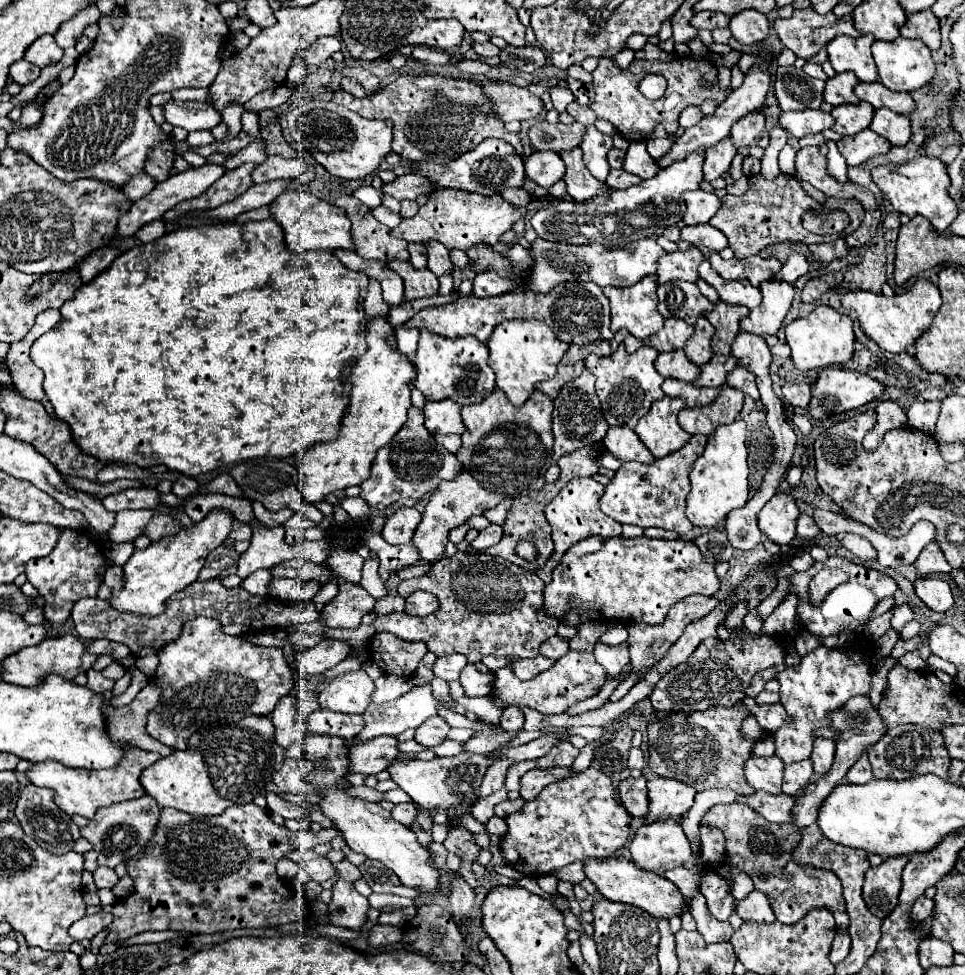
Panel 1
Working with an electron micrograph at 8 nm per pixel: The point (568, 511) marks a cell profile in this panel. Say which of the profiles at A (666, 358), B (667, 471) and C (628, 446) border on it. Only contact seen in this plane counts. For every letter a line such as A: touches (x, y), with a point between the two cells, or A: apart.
A: apart
B: touches (604, 512)
C: apart

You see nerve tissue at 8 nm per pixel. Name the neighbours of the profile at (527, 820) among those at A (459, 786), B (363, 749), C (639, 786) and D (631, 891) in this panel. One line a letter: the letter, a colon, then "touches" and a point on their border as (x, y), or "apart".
A: apart
B: apart
C: touches (626, 809)
D: touches (598, 858)

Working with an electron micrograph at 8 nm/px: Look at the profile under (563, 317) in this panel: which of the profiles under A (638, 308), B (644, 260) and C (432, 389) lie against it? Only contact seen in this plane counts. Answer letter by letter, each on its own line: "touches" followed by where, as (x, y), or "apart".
A: touches (609, 310)
B: touches (565, 282)
C: touches (455, 337)

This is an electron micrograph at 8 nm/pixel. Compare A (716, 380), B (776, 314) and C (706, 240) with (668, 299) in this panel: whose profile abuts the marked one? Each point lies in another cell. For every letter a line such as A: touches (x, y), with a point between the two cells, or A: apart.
A: apart
B: apart
C: apart

